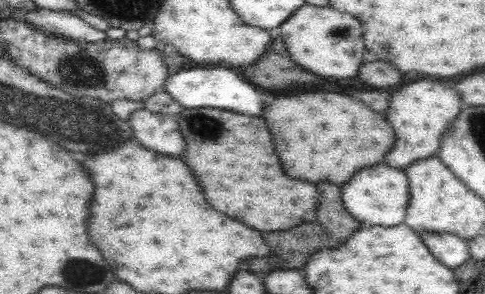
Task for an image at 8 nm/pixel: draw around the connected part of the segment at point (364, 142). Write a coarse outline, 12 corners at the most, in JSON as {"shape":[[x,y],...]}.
{"shape":[[337,92],[263,104],[287,176],[341,186],[395,130]]}

